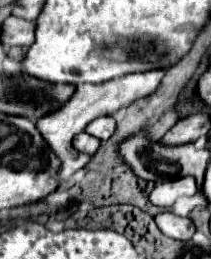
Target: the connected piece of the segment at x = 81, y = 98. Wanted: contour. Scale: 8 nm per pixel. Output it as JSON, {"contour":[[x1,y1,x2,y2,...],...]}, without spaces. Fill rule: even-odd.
{"contour":[[148,71,148,73,134,73,134,75,124,75,124,77,118,77,118,79,112,79,112,81,106,81,106,83,100,83,100,85,78,85,76,93,72,95,72,99,66,103,66,107,60,107,58,111,42,117,36,121,38,125,38,131,42,133,42,137,50,143,52,151,60,157,62,161,62,169,60,169,60,179,66,181,70,179,76,171,80,171,88,161,90,161,90,155,84,155,84,153,78,153,74,147,72,147,72,137,80,131,84,131,84,127,96,119,96,117,102,117,102,115,112,115,114,111,134,103,136,99,140,97,146,97,150,93,154,93,154,89,158,87,158,81,164,77,164,71]]}

